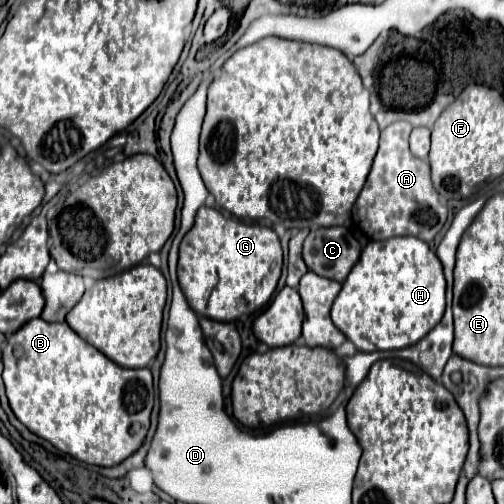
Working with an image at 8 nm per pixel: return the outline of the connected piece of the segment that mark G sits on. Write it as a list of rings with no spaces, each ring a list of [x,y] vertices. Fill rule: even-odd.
[[[202,206],[196,214],[194,226],[180,242],[180,288],[192,310],[212,320],[232,322],[242,314],[264,308],[276,290],[280,272],[282,248],[276,232],[268,226],[226,218],[216,208]]]

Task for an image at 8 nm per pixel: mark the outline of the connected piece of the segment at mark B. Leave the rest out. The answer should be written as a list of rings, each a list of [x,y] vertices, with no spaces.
[[[34,318],[8,336],[2,350],[4,384],[16,418],[72,458],[116,466],[142,446],[154,406],[148,368],[126,370],[86,344],[66,322]]]

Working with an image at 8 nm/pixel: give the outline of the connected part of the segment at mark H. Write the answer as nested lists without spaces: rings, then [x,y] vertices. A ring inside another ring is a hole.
[[[398,236],[388,240],[368,242],[360,254],[360,260],[342,282],[342,290],[336,296],[330,316],[334,326],[362,352],[376,350],[400,350],[422,340],[442,318],[446,306],[446,280],[438,256],[426,242],[412,236]]]

